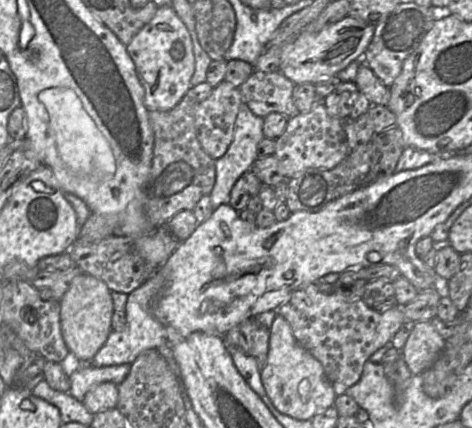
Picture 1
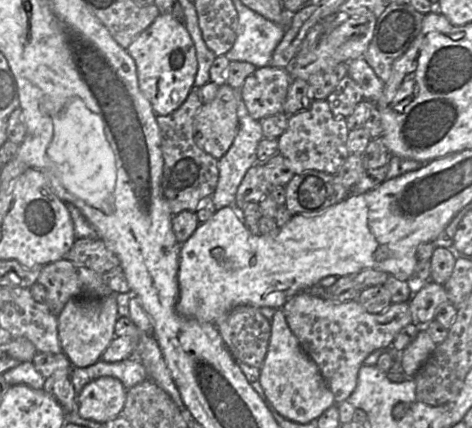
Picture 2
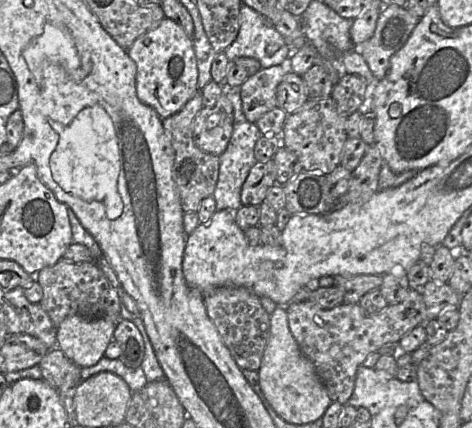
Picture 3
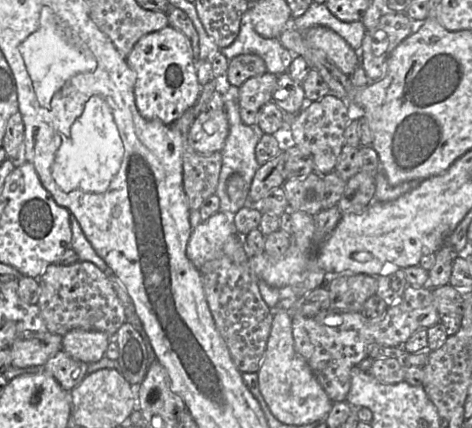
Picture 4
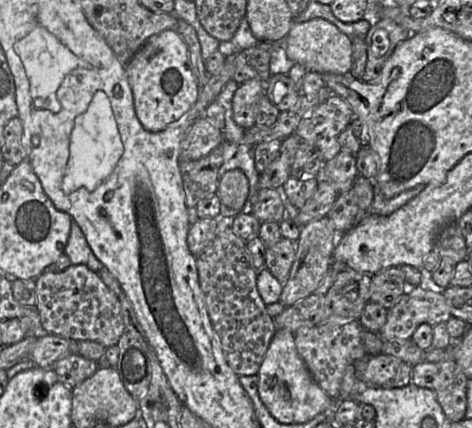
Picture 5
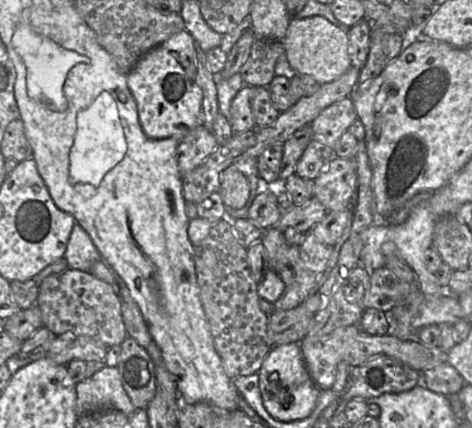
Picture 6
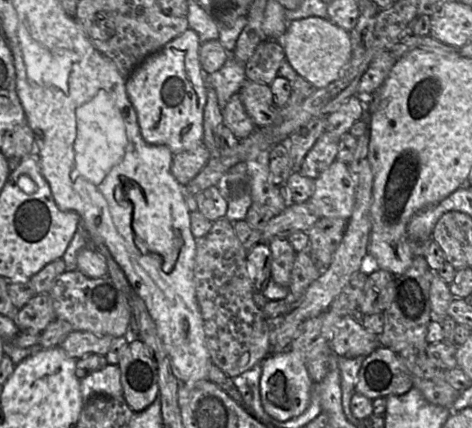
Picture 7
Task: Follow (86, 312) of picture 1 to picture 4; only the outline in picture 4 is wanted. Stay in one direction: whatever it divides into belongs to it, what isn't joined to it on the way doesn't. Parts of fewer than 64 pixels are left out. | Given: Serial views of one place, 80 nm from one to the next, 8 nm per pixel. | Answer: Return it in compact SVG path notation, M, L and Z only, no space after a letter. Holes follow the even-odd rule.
M73 329L62 336L62 350L87 364L100 361L112 337L102 331Z

